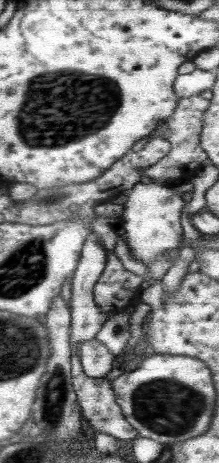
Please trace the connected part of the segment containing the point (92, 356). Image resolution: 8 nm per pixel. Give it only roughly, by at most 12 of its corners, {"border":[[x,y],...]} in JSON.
{"border":[[97,338],[83,342],[78,356],[83,372],[105,377],[115,359]]}

